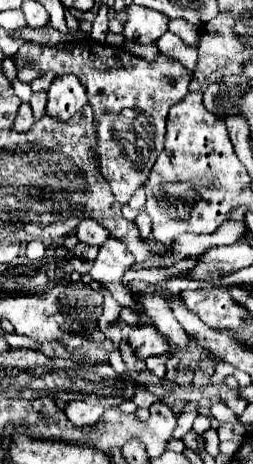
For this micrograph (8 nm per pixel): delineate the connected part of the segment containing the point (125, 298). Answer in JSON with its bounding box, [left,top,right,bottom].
[90,239,136,309]

